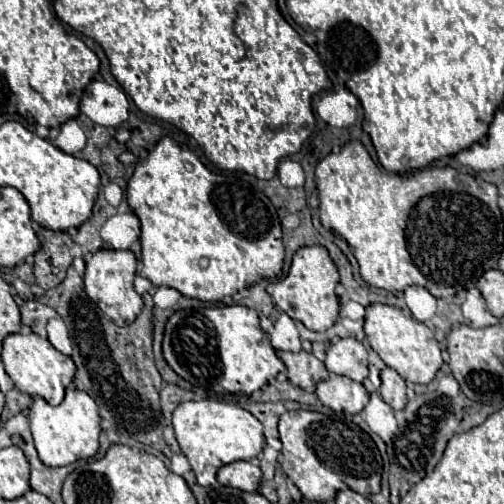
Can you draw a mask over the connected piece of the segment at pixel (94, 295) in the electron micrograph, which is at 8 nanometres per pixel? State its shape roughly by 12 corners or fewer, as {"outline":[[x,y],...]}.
{"outline":[[131,251],[85,257],[85,291],[118,326],[143,309]]}

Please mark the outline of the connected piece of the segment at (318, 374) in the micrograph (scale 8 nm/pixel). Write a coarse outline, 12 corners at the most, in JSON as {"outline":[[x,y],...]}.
{"outline":[[277,351],[289,381],[301,389],[329,377],[313,353]]}

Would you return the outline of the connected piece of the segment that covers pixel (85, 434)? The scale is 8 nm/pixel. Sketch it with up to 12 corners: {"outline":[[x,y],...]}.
{"outline":[[69,385],[61,405],[35,397],[39,459],[63,467],[99,449],[99,407]]}

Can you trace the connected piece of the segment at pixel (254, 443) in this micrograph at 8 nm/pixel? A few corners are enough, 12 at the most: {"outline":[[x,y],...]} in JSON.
{"outline":[[219,399],[181,403],[173,429],[209,487],[219,467],[253,459],[263,425]]}

